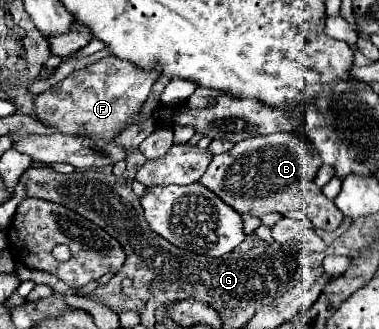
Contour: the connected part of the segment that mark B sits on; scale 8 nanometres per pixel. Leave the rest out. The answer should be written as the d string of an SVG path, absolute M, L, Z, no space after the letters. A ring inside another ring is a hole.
M273 133L265 137L251 137L239 141L229 153L215 155L199 183L211 189L219 199L231 205L239 213L251 213L261 217L265 213L285 213L291 209L311 209L313 205L323 207L323 227L337 229L343 215L331 199L317 191L313 179L321 165L317 151L309 151L301 139L293 133Z

